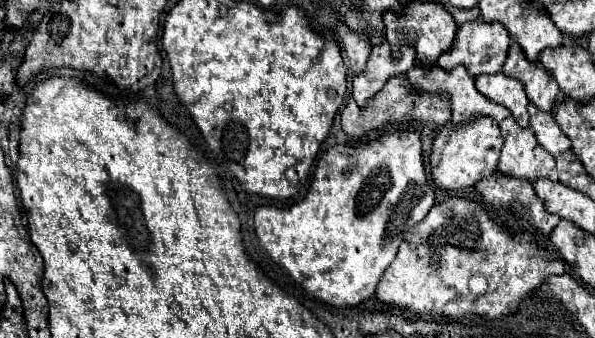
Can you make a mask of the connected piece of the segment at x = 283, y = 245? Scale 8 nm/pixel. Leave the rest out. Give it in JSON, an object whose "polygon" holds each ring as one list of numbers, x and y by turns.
{"polygon":[[417,131,385,135,379,141,361,145,335,145,327,149,315,167,307,195,293,205,263,205,255,211,255,235,267,255,281,267,289,269,291,279,315,299,335,307,355,307,375,293,385,269,397,255,405,233,433,207,433,185,425,177,421,139]]}

